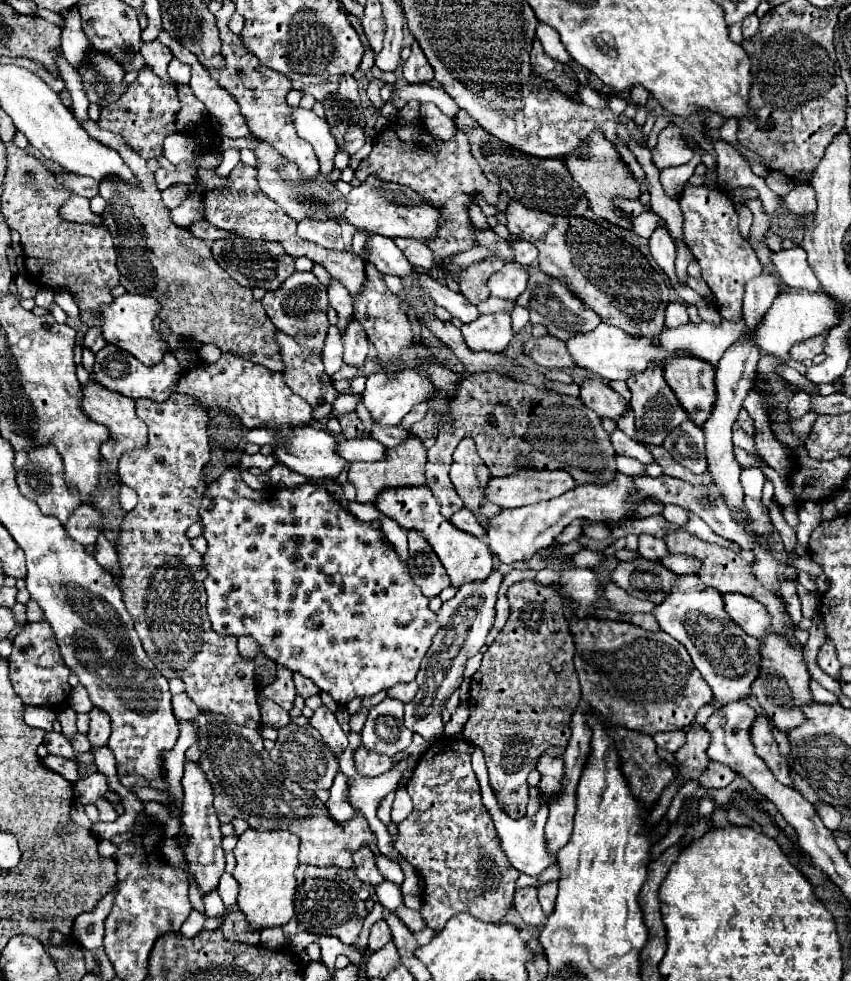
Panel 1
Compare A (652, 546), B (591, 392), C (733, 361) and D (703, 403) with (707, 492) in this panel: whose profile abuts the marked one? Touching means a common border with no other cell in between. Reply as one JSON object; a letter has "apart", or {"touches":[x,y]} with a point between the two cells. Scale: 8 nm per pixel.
{"A":"apart","B":"apart","C":{"touches":[723,497]},"D":"apart"}

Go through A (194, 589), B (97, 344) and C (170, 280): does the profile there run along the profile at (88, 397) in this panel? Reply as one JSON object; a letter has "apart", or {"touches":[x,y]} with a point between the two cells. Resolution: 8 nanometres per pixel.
{"A":{"touches":[147,436]},"B":"apart","C":"apart"}

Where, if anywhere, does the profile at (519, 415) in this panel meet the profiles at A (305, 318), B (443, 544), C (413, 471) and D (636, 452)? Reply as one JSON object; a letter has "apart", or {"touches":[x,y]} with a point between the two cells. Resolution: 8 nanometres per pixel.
{"A":"apart","B":{"touches":[438,502]},"C":{"touches":[424,468]},"D":{"touches":[612,444]}}

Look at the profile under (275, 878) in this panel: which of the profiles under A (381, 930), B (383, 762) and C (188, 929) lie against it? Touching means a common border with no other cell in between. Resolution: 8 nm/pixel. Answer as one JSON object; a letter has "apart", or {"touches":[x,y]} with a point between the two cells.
{"A":"apart","B":"apart","C":"apart"}

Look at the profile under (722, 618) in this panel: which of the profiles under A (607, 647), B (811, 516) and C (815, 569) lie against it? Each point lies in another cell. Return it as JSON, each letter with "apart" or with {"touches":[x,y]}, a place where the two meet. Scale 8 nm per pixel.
{"A":{"touches":[691,659]},"B":"apart","C":"apart"}

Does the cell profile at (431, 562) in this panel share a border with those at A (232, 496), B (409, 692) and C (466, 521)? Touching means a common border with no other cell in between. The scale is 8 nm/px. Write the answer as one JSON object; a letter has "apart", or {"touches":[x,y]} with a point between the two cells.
{"A":{"touches":[415,582]},"B":"apart","C":"apart"}

